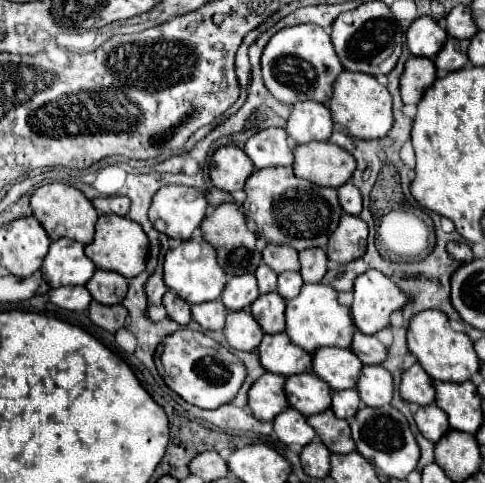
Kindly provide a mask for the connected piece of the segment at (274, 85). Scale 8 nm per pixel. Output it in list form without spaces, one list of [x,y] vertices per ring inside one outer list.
[[[294,25],[280,29],[264,47],[262,75],[268,91],[282,103],[294,105],[298,101],[328,103],[332,91],[332,79],[342,71],[342,63],[332,47],[330,35],[316,25]]]

